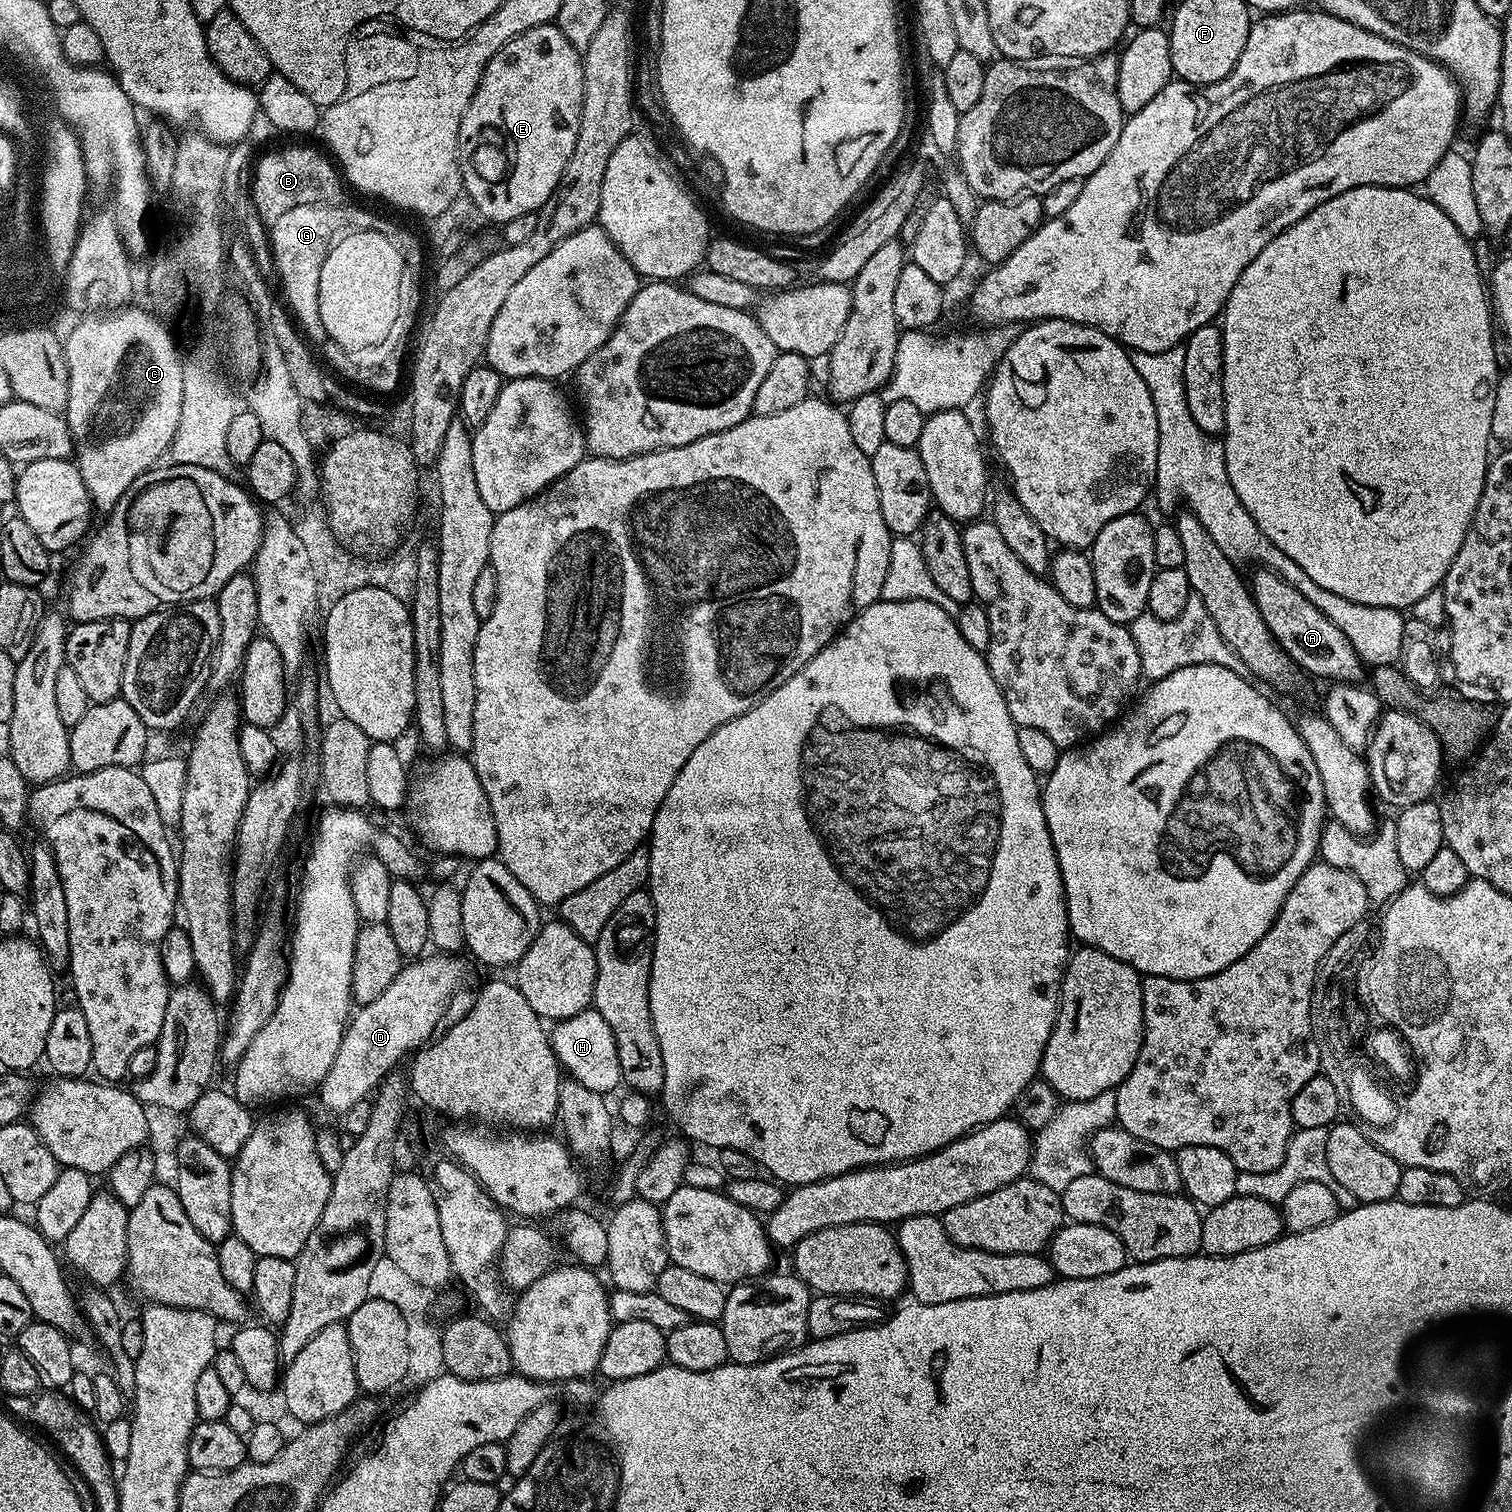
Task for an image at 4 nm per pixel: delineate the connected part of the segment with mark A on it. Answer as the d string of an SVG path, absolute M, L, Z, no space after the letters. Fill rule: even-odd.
M1263 566L1257 567L1255 571L1252 580L1250 576L1250 587L1254 602L1258 606L1258 614L1262 614L1262 622L1266 622L1270 634L1274 634L1282 650L1290 654L1293 662L1309 677L1321 676L1322 679L1328 680L1327 682L1359 681L1362 661L1360 655L1354 650L1354 646L1350 646L1350 638L1346 638L1346 634L1342 634L1342 630L1338 630L1338 626L1334 626L1334 622L1330 622L1330 618L1326 618L1326 614L1322 614L1322 610L1318 610L1318 606L1314 606L1310 598L1306 598L1306 594L1294 590L1294 586L1287 584L1277 572L1271 572Z

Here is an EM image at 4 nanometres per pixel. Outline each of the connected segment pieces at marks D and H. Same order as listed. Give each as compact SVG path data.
M425 954L413 959L401 967L398 978L386 986L379 998L355 1009L338 1054L334 1054L334 1062L318 1089L320 1104L326 1111L342 1114L354 1102L369 1099L404 1055L415 1053L437 1035L440 1019L448 1012L448 999L464 984L460 958L456 954Z
M589 1006L585 1012L574 1014L570 1018L559 1021L551 1029L552 1049L558 1058L561 1069L571 1079L582 1082L590 1090L601 1094L609 1094L616 1087L621 1087L622 1073L618 1062L618 1046L614 1042L614 1034L610 1026L606 1026L606 1018Z

